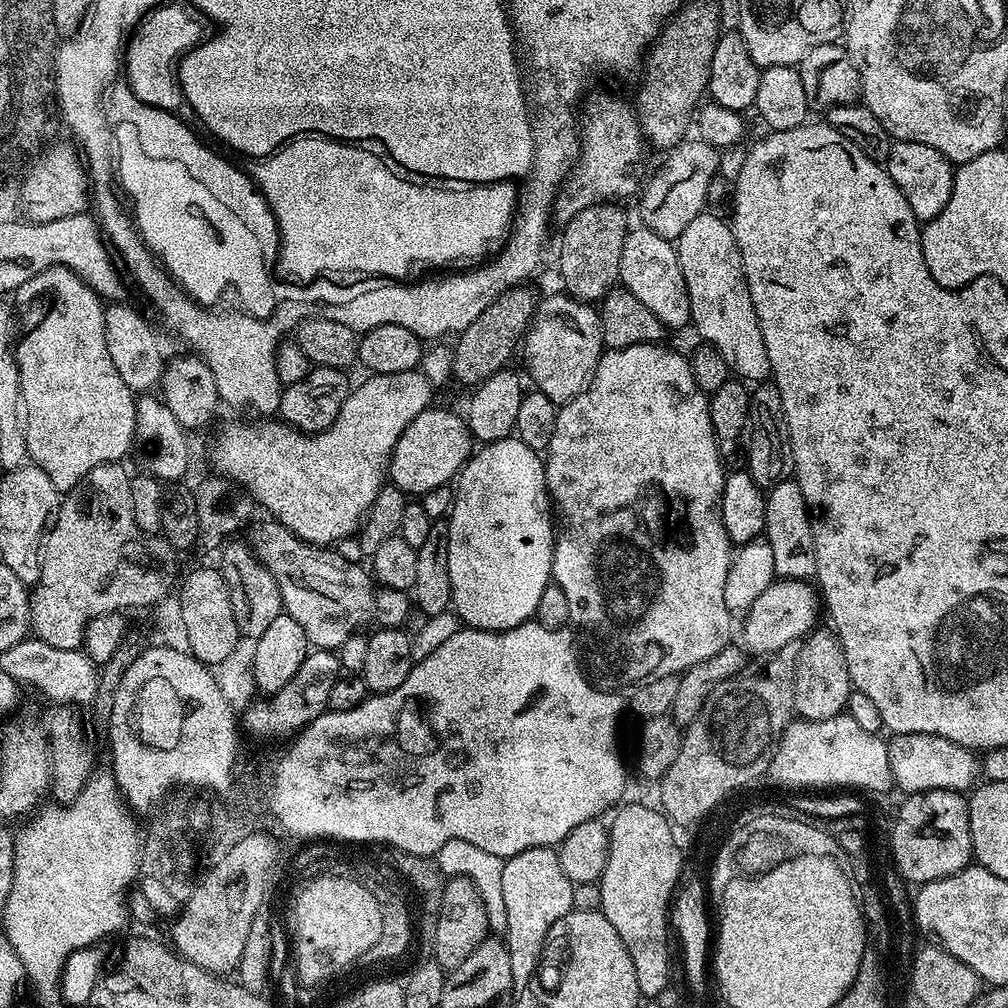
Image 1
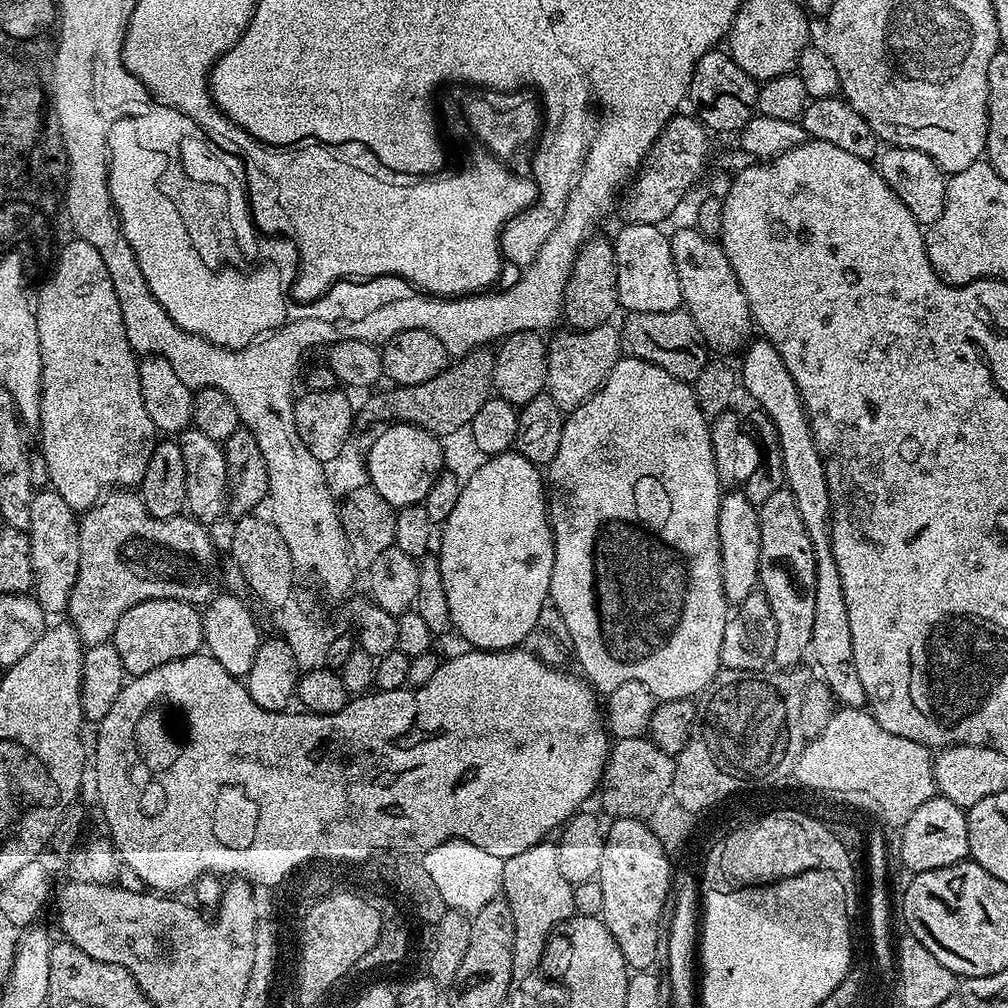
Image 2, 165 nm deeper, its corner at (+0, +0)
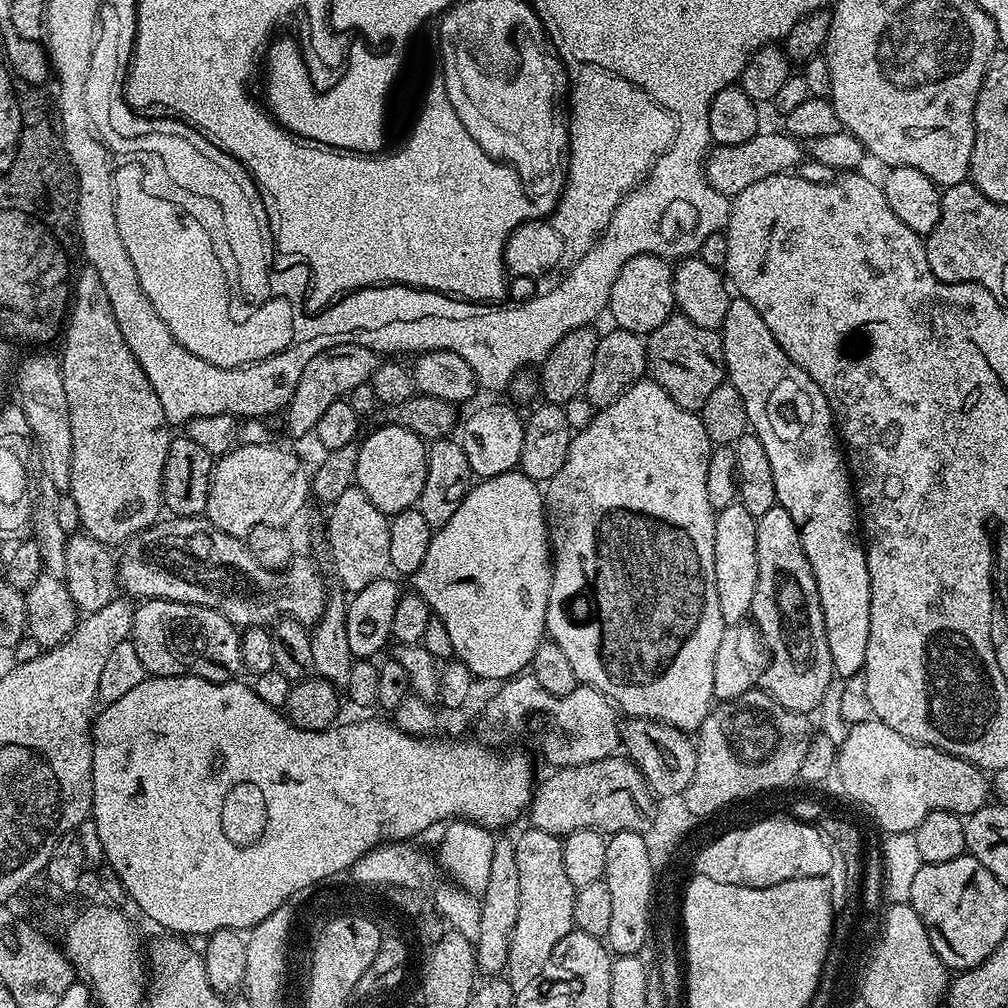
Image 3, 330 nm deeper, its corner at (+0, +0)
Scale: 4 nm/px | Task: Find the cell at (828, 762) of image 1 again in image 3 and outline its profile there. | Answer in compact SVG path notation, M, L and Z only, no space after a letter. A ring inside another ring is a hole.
M878 719L851 725L844 741L844 753L840 761L844 784L848 785L848 791L856 799L864 800L869 807L873 807L882 828L892 828L895 832L899 832L901 828L909 828L911 832L915 832L922 818L926 818L926 814L931 812L953 812L958 817L967 818L971 812L976 812L983 804L989 803L989 777L987 780L984 777L987 775L975 764L928 744L918 744L914 740L902 738L898 730L890 730L890 726Z

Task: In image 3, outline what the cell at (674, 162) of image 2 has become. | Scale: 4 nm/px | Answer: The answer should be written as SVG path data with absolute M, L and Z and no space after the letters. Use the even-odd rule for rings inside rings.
M761 130L754 138L741 144L722 144L713 147L703 161L702 174L721 196L731 198L746 190L746 186L754 186L754 182L762 182L762 178L791 173L805 156L805 149L795 136L789 136L783 130L777 132Z

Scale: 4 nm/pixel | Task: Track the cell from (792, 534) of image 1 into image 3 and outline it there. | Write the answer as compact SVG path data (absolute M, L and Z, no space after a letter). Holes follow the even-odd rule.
M777 506L756 517L756 533L758 586L750 620L759 630L770 657L762 688L786 710L812 714L825 703L824 695L834 681L814 570L810 570L806 550L802 550L798 526L794 526L794 518L784 508Z

